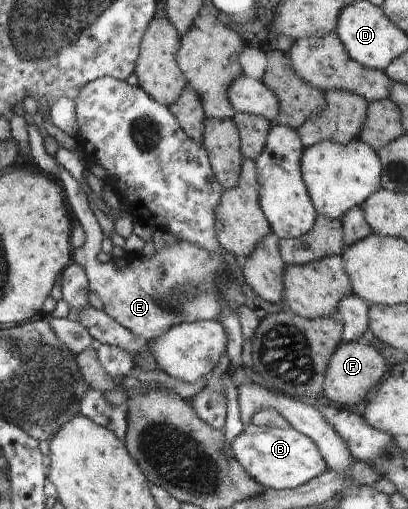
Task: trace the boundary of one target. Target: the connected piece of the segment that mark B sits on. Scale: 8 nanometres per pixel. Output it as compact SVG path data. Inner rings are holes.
M251 423L234 439L231 450L247 475L267 489L295 489L328 470L313 440L293 427L261 427Z

